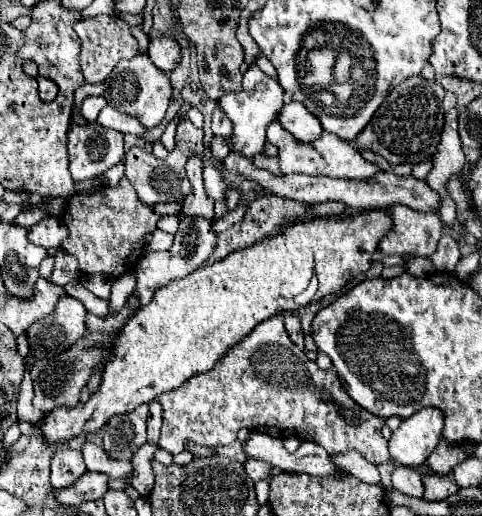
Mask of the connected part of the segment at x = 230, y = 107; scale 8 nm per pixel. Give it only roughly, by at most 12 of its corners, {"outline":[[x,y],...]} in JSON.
{"outline":[[252,64],[242,92],[222,96],[232,150],[256,156],[284,106],[278,80]]}

